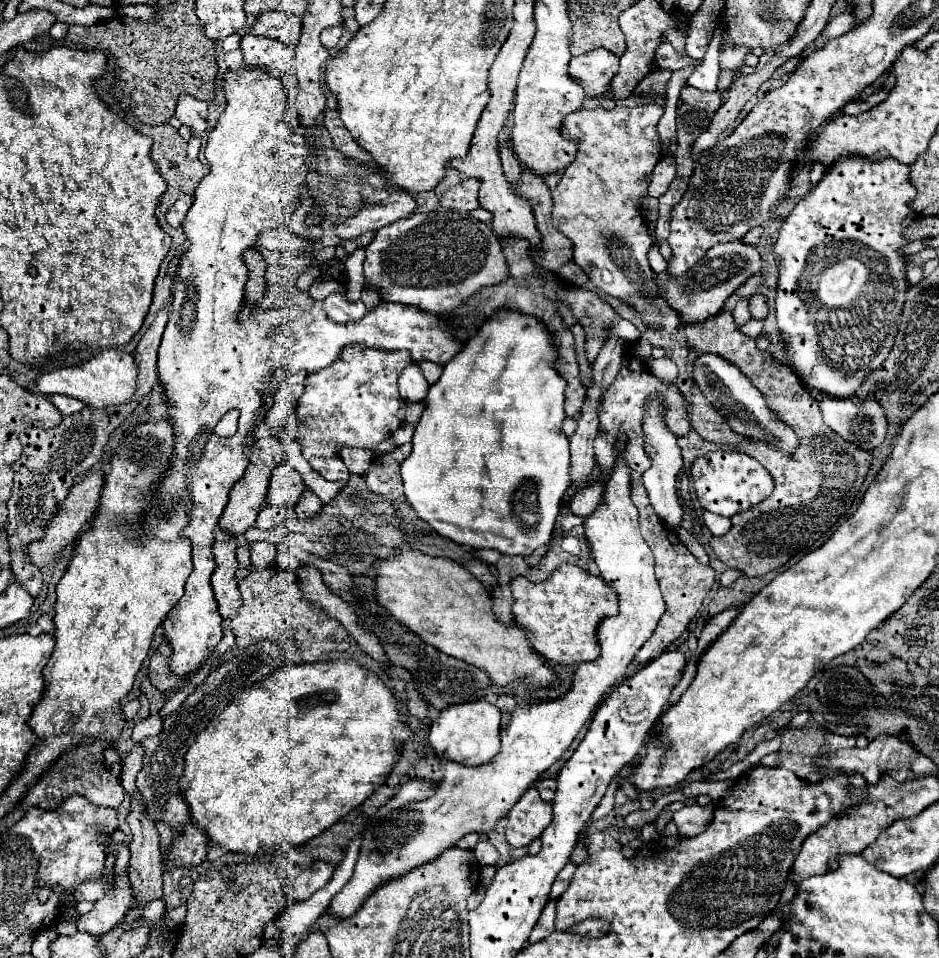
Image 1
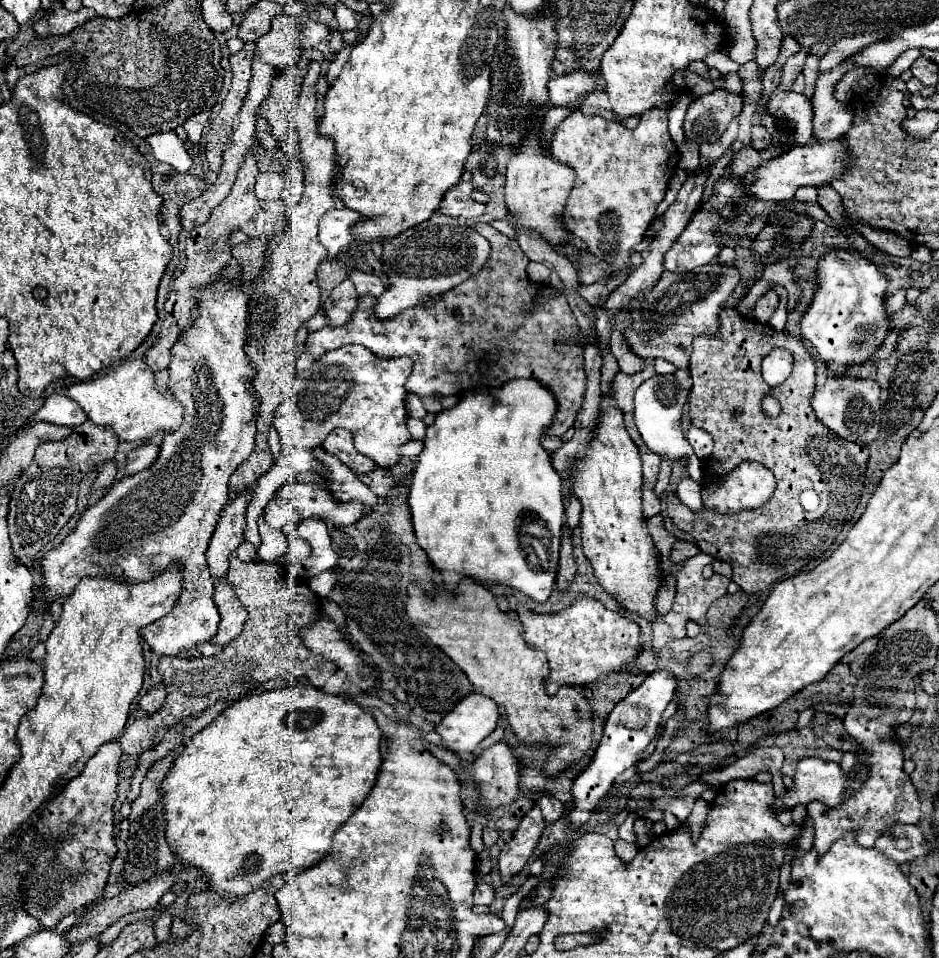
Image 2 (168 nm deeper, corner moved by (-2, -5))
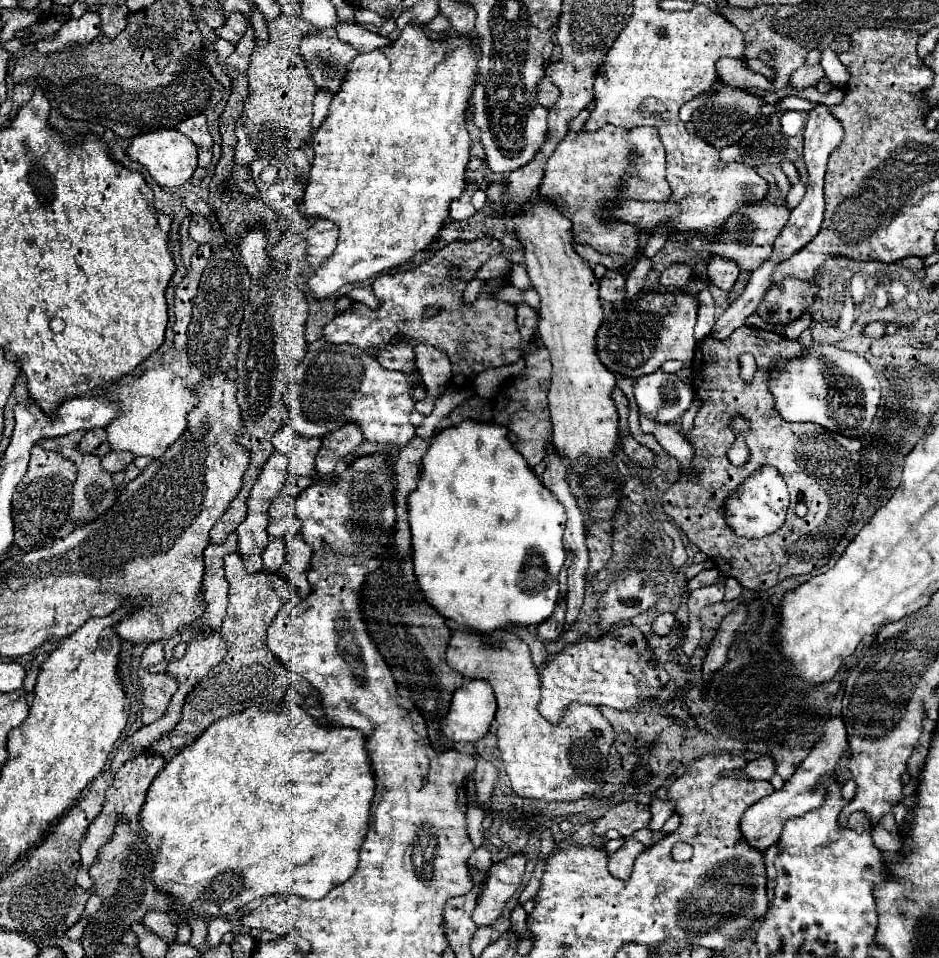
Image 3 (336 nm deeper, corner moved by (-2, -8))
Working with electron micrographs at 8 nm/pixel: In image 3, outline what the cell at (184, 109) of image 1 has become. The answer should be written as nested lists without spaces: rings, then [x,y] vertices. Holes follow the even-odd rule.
[[[205,115],[191,117],[189,121],[183,121],[177,129],[179,129],[183,135],[187,135],[195,145],[199,145],[199,147],[203,147],[203,149],[211,149],[213,139],[211,139],[211,135],[209,135],[207,117],[205,117]]]

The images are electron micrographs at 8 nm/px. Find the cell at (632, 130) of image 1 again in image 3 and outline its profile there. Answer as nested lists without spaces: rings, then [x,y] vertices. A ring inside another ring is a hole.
[[[607,125],[599,131],[569,131],[547,161],[539,193],[553,199],[561,213],[573,221],[577,243],[589,245],[599,253],[635,257],[639,253],[639,229],[631,223],[611,219],[601,203],[619,199],[661,203],[669,199],[671,187],[665,179],[665,165],[665,147],[657,127],[623,129]]]

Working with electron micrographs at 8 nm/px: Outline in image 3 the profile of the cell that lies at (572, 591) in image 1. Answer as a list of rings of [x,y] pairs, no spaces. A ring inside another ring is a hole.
[[[625,625],[599,637],[583,635],[543,661],[539,713],[547,721],[557,723],[565,707],[573,701],[595,707],[607,705],[615,709],[629,709],[643,697],[655,697],[655,691],[669,681],[669,675],[651,665],[651,657],[653,653],[647,639],[635,625]]]

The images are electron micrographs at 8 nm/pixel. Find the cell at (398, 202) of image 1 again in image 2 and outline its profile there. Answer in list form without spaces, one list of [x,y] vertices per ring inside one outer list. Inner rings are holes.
[[[335,208],[321,218],[317,240],[319,240],[319,244],[323,244],[327,248],[331,260],[339,252],[343,252],[343,248],[353,244],[353,236],[351,236],[349,228],[355,226],[359,220],[361,220],[361,216],[347,208]]]

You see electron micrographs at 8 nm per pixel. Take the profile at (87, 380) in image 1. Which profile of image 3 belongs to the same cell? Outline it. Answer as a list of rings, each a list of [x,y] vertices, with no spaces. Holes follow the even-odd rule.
[[[147,369],[133,381],[113,383],[109,393],[101,393],[99,399],[119,405],[119,415],[105,427],[107,439],[113,451],[129,451],[135,457],[161,457],[165,449],[177,441],[187,427],[187,413],[195,407],[195,395],[183,385],[181,377],[167,369]]]

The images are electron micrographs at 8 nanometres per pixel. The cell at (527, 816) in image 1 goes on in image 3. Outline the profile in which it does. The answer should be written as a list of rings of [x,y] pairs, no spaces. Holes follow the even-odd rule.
[[[517,853],[489,869],[487,879],[481,885],[481,893],[477,897],[477,907],[473,913],[477,927],[491,925],[501,915],[507,899],[513,897],[513,893],[517,891],[521,879],[523,879],[525,863],[527,863],[527,855]]]

